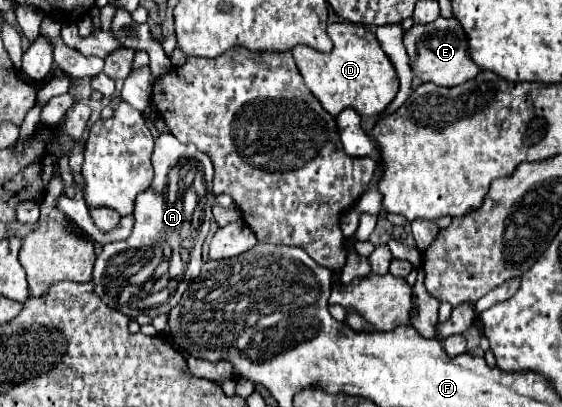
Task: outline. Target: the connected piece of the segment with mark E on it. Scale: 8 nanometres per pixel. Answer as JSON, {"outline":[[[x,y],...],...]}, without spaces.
{"outline":[[[438,17],[428,25],[414,25],[404,33],[404,45],[410,57],[410,65],[416,77],[422,81],[436,83],[440,87],[456,87],[470,79],[474,79],[482,69],[472,61],[468,53],[468,37],[458,23],[458,19],[442,19]]]}

